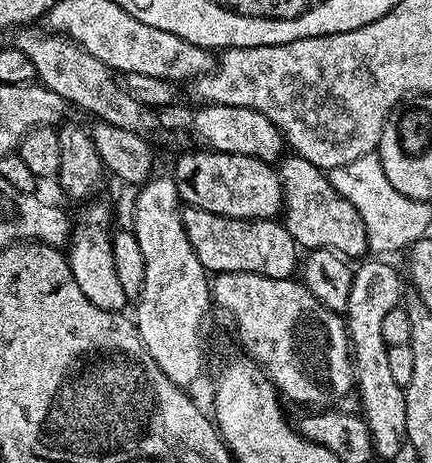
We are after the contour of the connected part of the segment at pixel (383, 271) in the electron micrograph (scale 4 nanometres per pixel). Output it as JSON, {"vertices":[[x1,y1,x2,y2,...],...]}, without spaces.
{"vertices":[[365,258,356,265,353,273,353,281,351,282,351,294,347,298,347,306,343,313,345,318,345,326,349,330,349,343,352,351,358,357,361,356,377,356,380,357,384,353,386,347,383,342,383,317,402,303,401,300,401,280,403,284,403,276,396,272,391,265,388,264,388,259,385,258]]}

